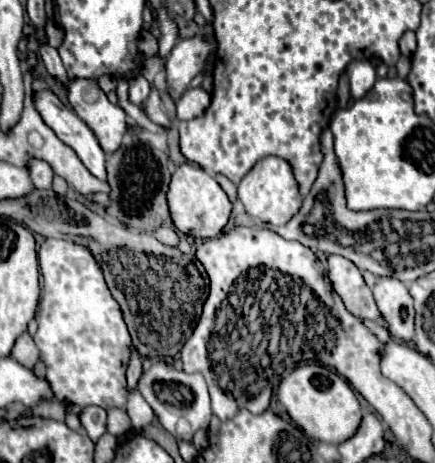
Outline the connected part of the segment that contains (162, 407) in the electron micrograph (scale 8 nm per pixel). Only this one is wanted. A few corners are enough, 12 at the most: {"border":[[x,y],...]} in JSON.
{"border":[[154,363],[138,391],[178,441],[212,417],[204,377]]}

